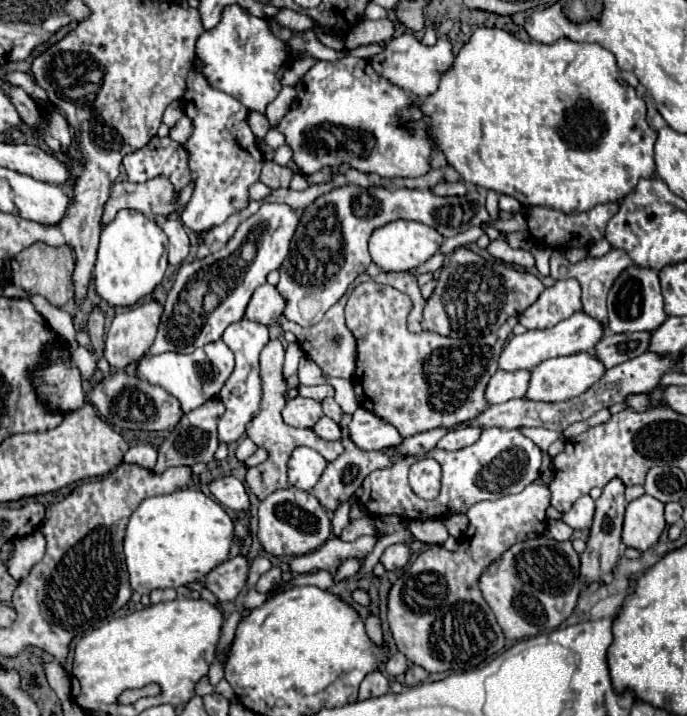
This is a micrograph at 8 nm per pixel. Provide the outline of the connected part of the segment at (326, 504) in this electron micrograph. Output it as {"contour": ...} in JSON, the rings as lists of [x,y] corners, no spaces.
{"contour":[[[343,414],[343,420],[341,420],[341,430],[343,430],[343,446],[345,446],[345,452],[335,460],[335,462],[329,462],[321,480],[317,482],[317,486],[313,488],[313,494],[317,496],[317,500],[321,502],[321,506],[325,510],[331,510],[335,512],[343,502],[347,502],[355,492],[357,488],[363,484],[365,476],[369,476],[371,472],[375,470],[383,470],[383,468],[389,468],[391,466],[391,458],[385,456],[383,452],[365,452],[365,450],[359,450],[349,438],[347,438],[347,428],[349,424],[349,414]]]}

